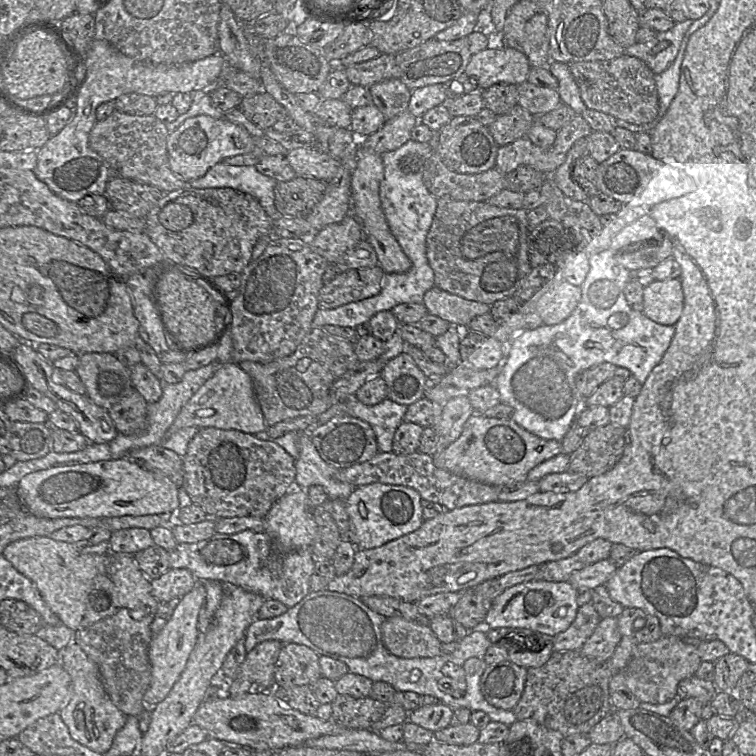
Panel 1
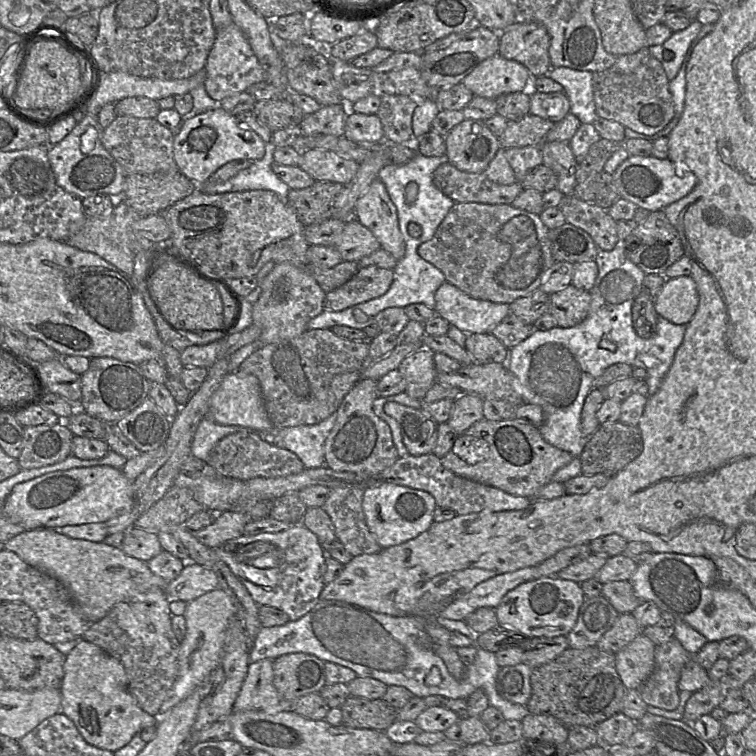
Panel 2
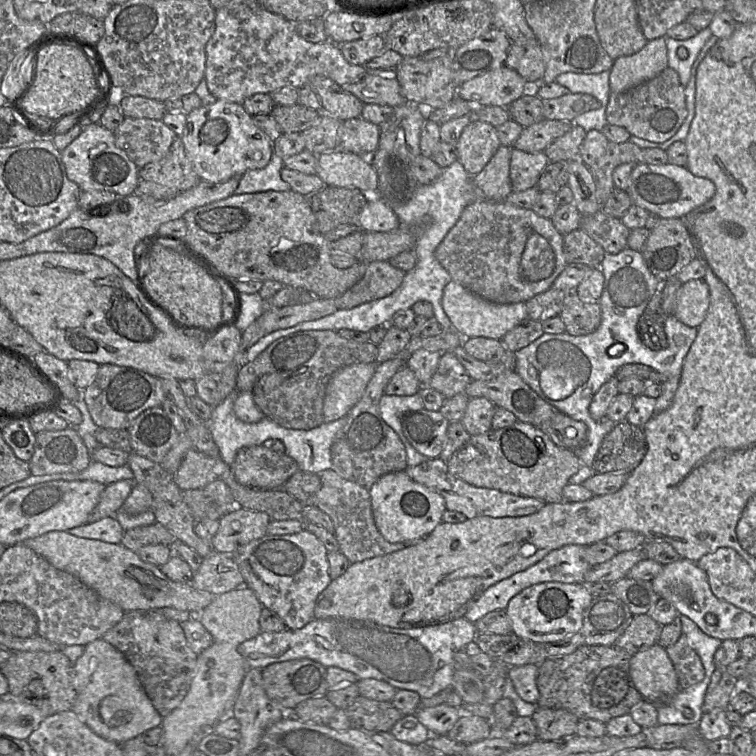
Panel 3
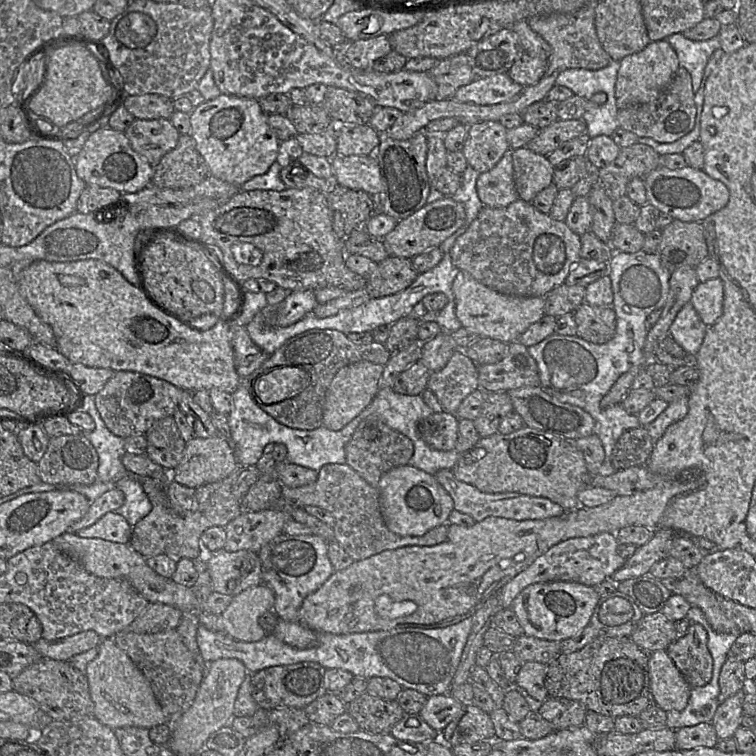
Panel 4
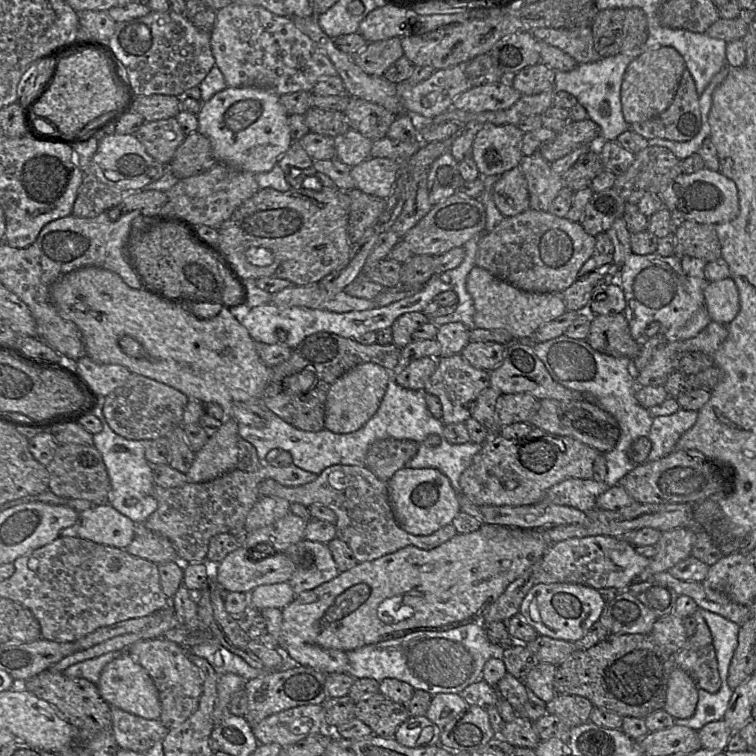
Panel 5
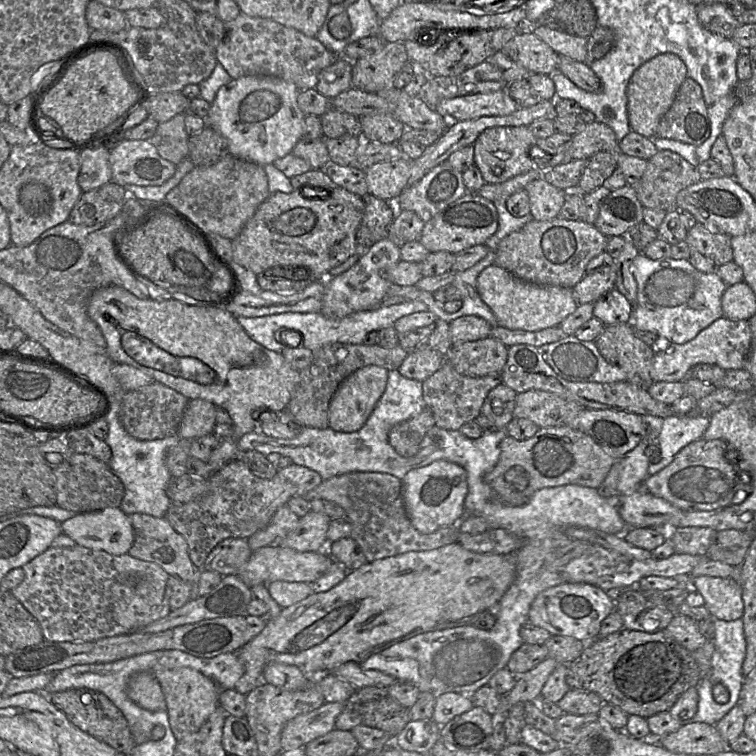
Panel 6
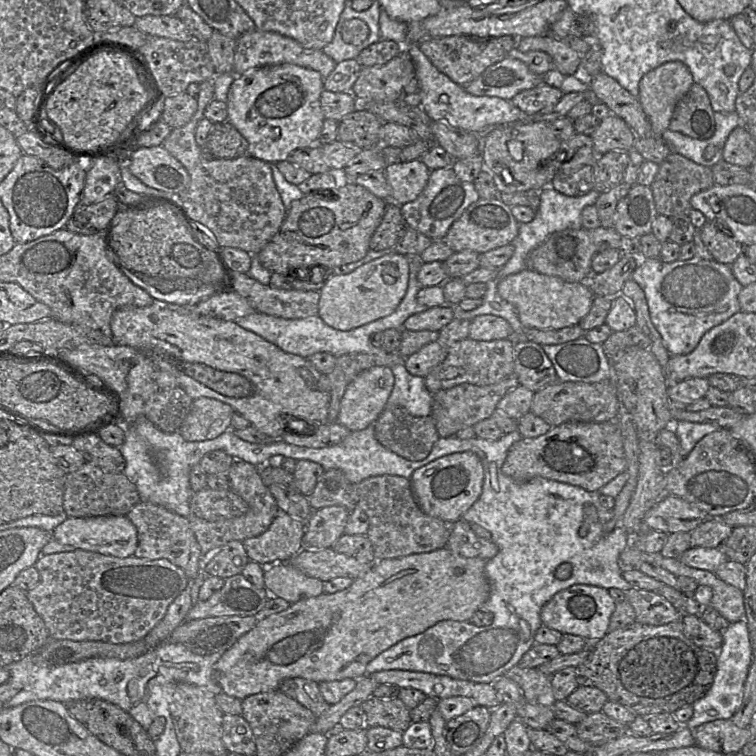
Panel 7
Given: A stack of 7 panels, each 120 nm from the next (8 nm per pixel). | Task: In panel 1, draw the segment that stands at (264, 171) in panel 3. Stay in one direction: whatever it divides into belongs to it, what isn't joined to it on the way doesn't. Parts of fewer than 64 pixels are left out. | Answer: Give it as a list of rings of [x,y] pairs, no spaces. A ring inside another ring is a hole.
[[[219,162],[204,176],[189,182],[189,187],[233,188],[257,199],[267,215],[273,220],[280,216],[274,205],[274,188],[277,180],[258,172],[255,166],[232,166]]]

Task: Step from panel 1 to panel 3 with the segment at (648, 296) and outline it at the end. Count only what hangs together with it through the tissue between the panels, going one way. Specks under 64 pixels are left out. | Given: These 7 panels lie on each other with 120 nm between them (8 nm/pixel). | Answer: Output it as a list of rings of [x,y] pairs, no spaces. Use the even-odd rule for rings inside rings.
[[[704,279],[682,283],[677,294],[673,316],[689,327],[699,327],[710,304],[709,287]]]

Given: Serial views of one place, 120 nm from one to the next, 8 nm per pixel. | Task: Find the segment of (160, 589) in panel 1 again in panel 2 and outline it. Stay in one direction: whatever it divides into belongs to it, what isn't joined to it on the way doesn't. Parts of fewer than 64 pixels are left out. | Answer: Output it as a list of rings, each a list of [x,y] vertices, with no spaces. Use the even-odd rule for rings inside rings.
[[[188,561],[181,573],[175,579],[168,581],[164,592],[169,601],[189,602],[216,589],[219,589],[217,574],[196,562]]]

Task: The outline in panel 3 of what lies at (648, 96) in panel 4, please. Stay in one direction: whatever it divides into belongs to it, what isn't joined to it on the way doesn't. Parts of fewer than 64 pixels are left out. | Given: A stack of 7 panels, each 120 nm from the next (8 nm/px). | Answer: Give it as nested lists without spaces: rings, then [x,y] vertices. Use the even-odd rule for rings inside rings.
[[[666,37],[649,40],[646,45],[628,56],[613,61],[610,71],[611,93],[621,93],[654,78],[668,67]]]

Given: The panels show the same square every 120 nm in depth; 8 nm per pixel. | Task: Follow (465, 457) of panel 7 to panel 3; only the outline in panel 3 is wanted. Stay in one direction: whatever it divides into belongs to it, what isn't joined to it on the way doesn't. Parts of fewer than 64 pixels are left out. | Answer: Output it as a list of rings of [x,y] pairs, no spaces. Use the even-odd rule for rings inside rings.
[[[405,471],[392,472],[378,479],[369,490],[375,525],[391,543],[419,541],[442,521],[446,510],[444,498],[437,492],[413,481]]]

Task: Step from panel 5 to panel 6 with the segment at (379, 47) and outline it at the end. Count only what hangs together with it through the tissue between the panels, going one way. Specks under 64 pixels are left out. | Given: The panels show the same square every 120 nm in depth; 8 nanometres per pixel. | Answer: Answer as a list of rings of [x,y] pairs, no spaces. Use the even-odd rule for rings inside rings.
[[[403,42],[386,43],[379,52],[352,61],[352,87],[368,93],[393,87],[395,75],[408,61]]]

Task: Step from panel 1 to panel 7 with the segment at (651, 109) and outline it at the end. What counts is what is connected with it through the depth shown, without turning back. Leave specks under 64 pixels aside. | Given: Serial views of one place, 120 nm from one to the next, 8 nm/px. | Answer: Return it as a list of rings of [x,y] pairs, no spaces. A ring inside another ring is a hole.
[[[694,83],[676,104],[668,129],[706,140],[715,132],[714,111],[704,88]]]

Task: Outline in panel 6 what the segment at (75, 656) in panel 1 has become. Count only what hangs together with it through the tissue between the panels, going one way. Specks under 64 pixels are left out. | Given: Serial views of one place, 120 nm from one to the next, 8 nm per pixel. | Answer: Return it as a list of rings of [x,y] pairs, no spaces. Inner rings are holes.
[[[138,672],[128,681],[128,697],[141,708],[151,712],[166,711],[161,686],[152,672]]]

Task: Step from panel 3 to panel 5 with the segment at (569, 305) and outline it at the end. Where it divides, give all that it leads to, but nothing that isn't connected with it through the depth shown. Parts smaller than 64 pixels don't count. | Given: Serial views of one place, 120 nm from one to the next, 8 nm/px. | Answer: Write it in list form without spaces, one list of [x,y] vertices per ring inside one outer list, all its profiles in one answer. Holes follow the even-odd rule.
[[[623,313],[613,315],[590,315],[590,330],[586,342],[600,353],[613,357],[635,359],[641,341],[633,339]]]

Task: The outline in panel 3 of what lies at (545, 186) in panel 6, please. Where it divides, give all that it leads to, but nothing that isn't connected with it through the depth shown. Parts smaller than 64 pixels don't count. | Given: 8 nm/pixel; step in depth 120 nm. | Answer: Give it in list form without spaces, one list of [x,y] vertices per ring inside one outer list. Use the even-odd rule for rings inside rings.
[[[513,148],[510,164],[512,190],[520,192],[536,187],[541,173],[549,163],[544,152],[529,153]]]

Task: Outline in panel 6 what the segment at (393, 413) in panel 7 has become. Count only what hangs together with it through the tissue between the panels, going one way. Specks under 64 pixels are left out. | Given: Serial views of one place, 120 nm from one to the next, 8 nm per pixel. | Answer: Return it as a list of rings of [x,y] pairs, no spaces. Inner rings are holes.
[[[429,407],[417,415],[398,422],[389,431],[388,442],[402,457],[412,457],[420,450],[420,444],[435,420]]]

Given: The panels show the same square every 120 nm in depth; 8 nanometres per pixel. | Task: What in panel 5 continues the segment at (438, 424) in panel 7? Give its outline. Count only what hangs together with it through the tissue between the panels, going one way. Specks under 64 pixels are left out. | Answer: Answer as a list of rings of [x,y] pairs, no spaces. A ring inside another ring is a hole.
[[[455,354],[438,359],[437,367],[426,382],[424,391],[436,396],[442,405],[443,423],[464,423],[471,417],[470,407],[476,401],[481,391],[490,387],[490,373],[476,369],[461,355]]]

